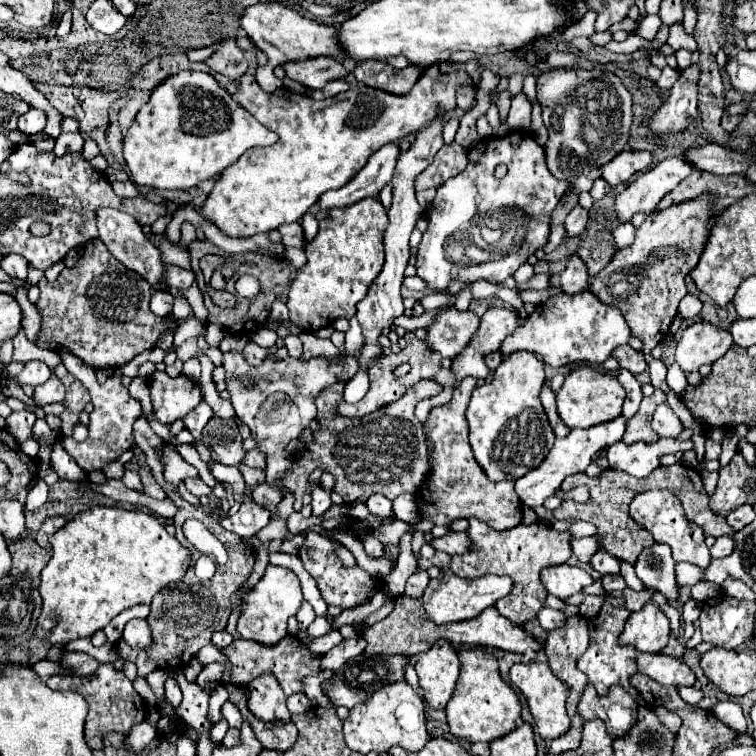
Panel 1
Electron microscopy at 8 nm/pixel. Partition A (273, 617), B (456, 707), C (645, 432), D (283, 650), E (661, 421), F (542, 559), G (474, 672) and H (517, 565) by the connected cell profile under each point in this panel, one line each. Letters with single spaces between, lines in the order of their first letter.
A
B G
C
D
E
F H

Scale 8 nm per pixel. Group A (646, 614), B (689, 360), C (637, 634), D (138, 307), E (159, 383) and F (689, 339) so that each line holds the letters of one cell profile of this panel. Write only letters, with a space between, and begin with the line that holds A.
A C
B F
D
E

